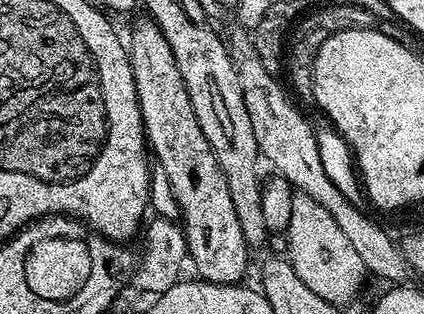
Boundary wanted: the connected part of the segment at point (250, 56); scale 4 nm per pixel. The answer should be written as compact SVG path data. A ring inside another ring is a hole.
M235 25L225 33L227 50L231 53L233 67L241 79L241 91L245 101L245 111L249 113L249 123L253 123L253 139L257 139L262 160L267 161L292 185L292 190L309 195L309 199L317 199L329 215L341 227L349 244L357 250L364 270L368 274L376 273L379 277L391 281L387 283L403 283L408 280L407 261L403 258L403 250L398 244L391 242L391 237L375 221L370 221L337 186L331 182L327 174L327 165L323 162L323 153L319 150L319 141L311 130L303 113L287 98L288 90L279 86L279 77L269 75L265 71L261 58L254 46L252 30L243 25Z

